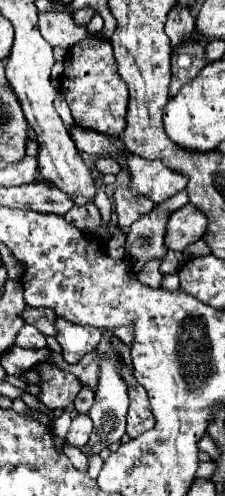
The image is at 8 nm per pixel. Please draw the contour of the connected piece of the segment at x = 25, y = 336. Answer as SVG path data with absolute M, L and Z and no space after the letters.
M25 324L19 334L17 334L17 346L21 348L31 348L31 350L39 350L39 348L45 348L45 336L31 324Z

